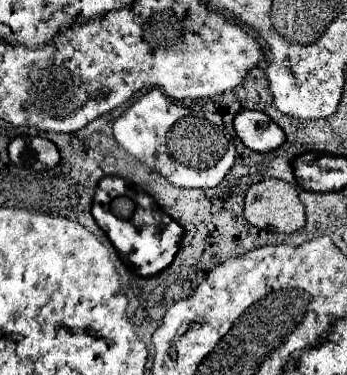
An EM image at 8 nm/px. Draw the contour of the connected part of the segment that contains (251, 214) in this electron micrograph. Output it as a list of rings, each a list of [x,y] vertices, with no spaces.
[[[263,180],[247,190],[245,220],[259,230],[295,232],[305,226],[305,208],[295,186],[283,180]]]

